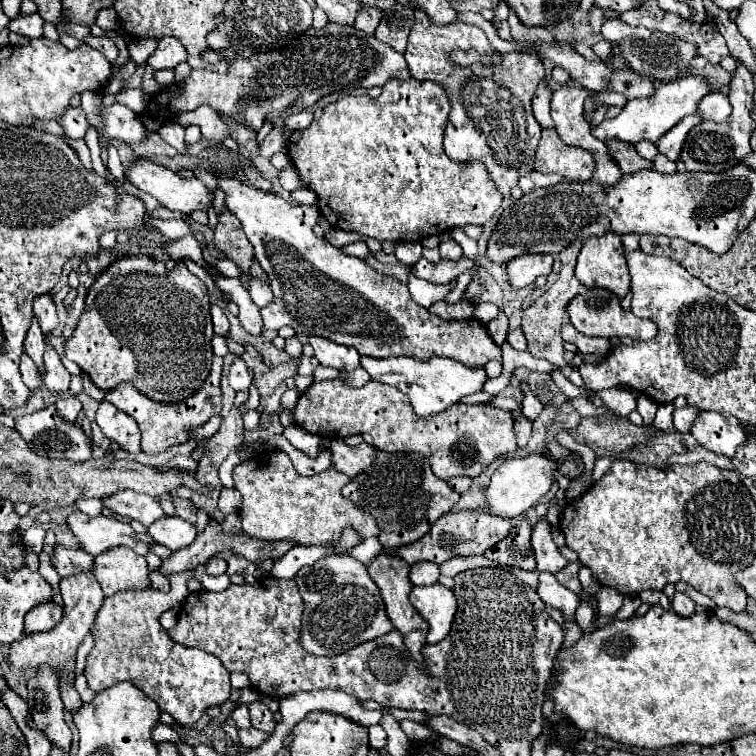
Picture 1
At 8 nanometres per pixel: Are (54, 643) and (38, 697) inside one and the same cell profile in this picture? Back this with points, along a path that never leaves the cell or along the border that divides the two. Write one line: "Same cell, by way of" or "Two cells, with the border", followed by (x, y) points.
Two cells, with the border (31, 674), (42, 664), (48, 664), (56, 672), (56, 676), (59, 676), (60, 679), (60, 694), (62, 695), (66, 712)

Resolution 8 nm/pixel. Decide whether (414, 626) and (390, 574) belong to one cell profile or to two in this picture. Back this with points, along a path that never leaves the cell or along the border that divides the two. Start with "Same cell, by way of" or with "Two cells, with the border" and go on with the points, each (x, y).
Same cell, by way of (406, 622), (399, 611), (399, 593)

